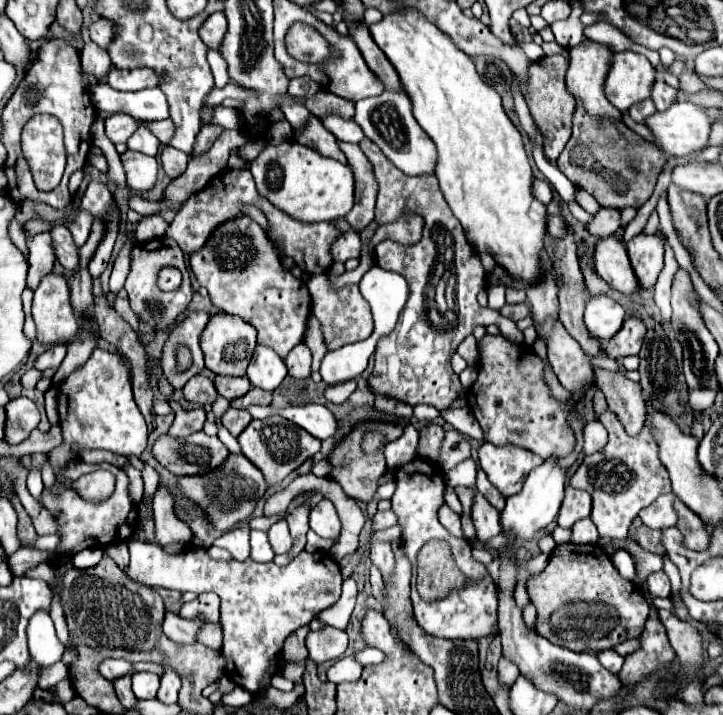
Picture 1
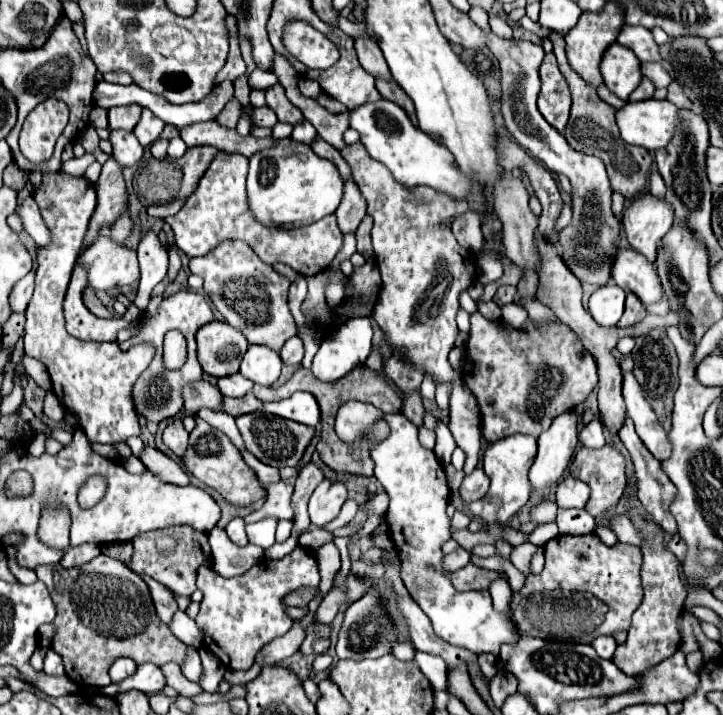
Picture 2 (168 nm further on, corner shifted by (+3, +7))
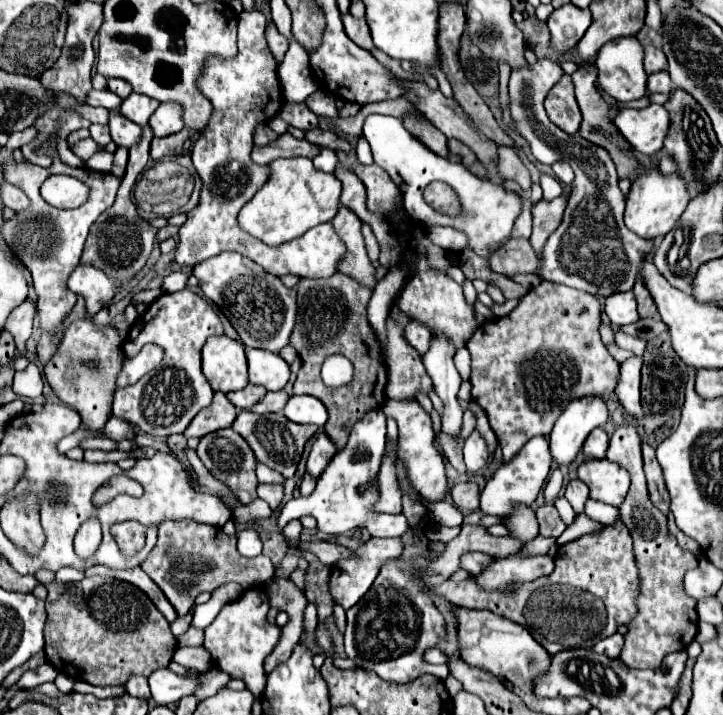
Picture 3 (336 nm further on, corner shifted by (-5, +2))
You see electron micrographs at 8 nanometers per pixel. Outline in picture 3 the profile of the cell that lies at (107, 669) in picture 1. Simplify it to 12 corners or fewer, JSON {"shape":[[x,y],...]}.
{"shape":[[132,675],[126,691],[138,699],[150,699],[148,679]]}

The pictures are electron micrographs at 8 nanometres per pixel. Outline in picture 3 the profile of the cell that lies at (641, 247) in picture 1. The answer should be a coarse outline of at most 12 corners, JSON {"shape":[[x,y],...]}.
{"shape":[[646,169],[632,181],[626,227],[660,239],[690,193],[678,173]]}

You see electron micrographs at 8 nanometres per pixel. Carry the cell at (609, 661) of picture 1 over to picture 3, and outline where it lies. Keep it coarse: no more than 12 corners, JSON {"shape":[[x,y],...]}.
{"shape":[[618,633],[598,641],[594,653],[618,657],[624,637]]}

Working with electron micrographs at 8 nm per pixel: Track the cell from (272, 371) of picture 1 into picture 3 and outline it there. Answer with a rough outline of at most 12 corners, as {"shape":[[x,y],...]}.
{"shape":[[248,349],[252,385],[284,389],[290,367],[280,355]]}

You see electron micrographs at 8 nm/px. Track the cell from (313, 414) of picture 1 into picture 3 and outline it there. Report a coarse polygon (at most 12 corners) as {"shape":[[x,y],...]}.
{"shape":[[294,395],[284,415],[294,423],[324,427],[328,413],[322,401]]}

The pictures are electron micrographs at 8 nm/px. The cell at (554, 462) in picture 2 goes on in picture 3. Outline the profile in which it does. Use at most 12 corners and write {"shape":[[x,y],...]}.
{"shape":[[602,397],[570,401],[550,433],[558,465],[608,421]]}

